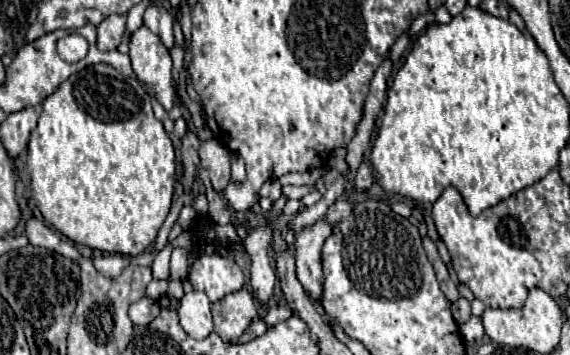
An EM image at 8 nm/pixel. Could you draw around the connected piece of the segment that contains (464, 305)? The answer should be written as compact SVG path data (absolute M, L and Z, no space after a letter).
M460 298L458 302L454 302L452 306L452 312L454 312L454 320L458 324L464 324L472 314L470 314L470 302L466 298Z

